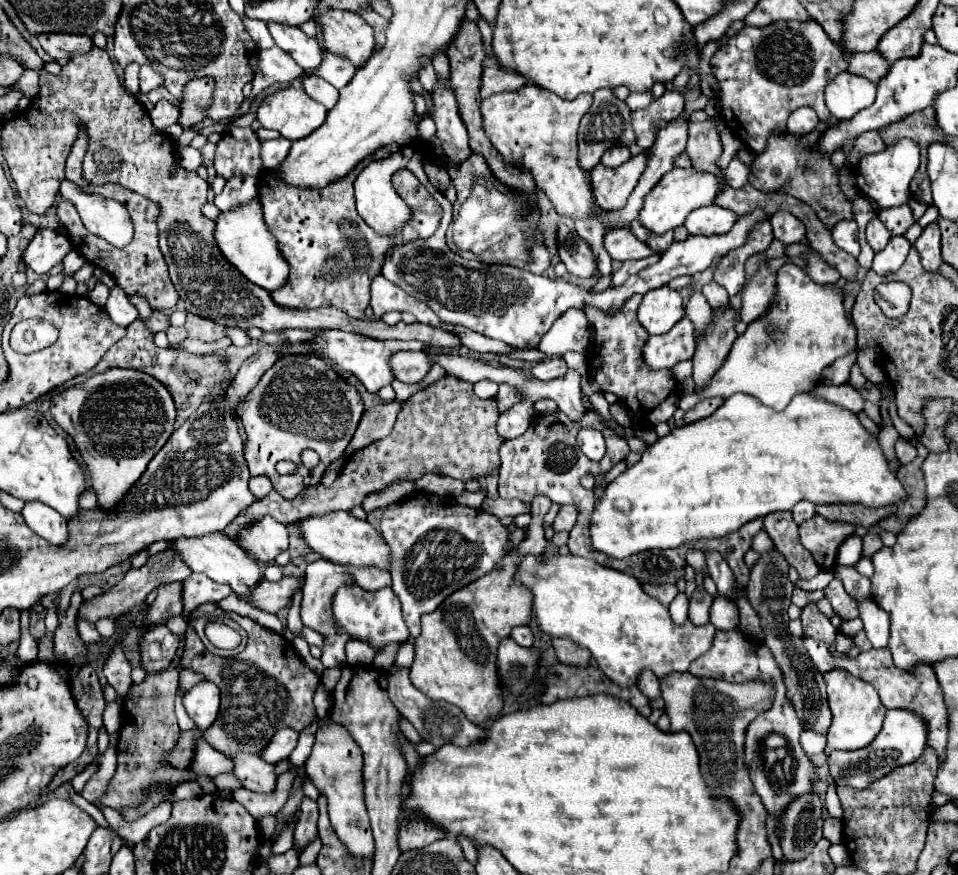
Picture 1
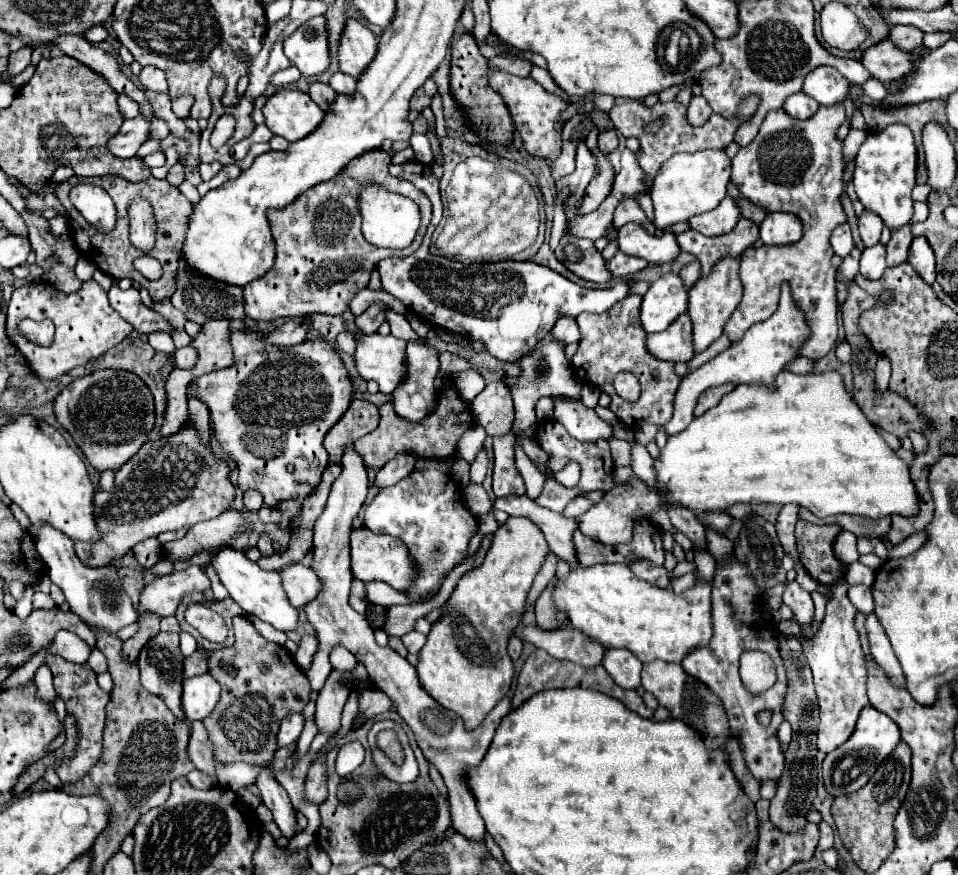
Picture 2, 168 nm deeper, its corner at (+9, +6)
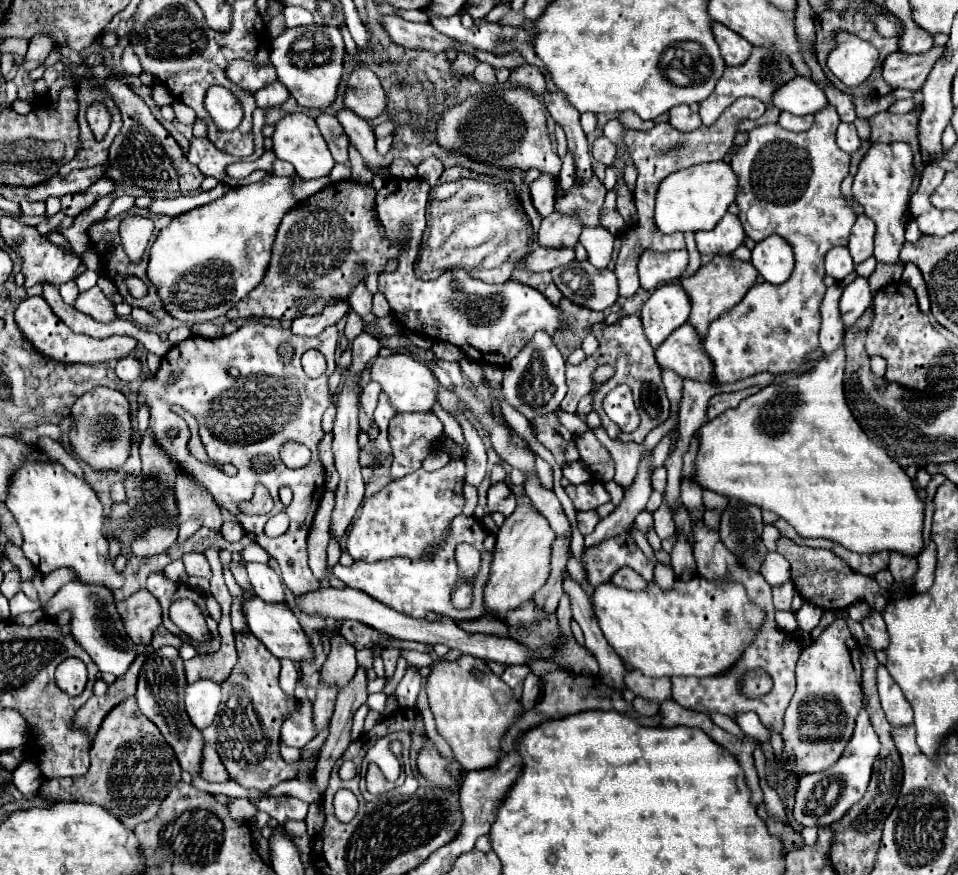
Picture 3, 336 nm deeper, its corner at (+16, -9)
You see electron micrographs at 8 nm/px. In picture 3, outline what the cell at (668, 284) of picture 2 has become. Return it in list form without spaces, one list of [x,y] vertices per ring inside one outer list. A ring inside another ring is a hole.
[[[680,282],[658,286],[642,306],[642,326],[652,348],[662,344],[690,314],[690,300]]]

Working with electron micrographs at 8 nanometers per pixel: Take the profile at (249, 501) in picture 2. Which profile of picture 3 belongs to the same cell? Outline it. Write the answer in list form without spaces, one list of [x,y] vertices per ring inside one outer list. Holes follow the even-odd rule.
[[[226,520],[226,522],[222,524],[222,536],[224,536],[228,542],[238,542],[238,540],[242,540],[244,534],[246,534],[244,528],[240,528],[240,524],[236,524],[236,520]]]

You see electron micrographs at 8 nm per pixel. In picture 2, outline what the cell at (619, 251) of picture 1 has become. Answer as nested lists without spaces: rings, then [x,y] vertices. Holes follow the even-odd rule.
[[[627,223],[619,229],[619,249],[627,255],[647,259],[649,265],[671,263],[681,253],[681,247],[671,231],[665,231],[661,237],[649,235],[641,223]]]

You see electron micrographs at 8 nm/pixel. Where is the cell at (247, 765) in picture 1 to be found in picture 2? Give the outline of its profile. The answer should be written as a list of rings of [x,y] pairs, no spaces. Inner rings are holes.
[[[269,769],[261,771],[257,787],[263,795],[263,805],[273,813],[273,821],[281,829],[281,835],[291,841],[297,835],[297,819],[293,813],[293,805],[287,797],[287,791],[271,777]]]

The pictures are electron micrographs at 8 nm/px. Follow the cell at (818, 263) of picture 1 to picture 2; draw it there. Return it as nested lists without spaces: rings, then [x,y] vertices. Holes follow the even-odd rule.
[[[845,103],[821,107],[813,117],[801,121],[789,117],[783,109],[767,113],[755,141],[741,147],[733,157],[731,181],[741,195],[761,207],[765,213],[793,213],[803,223],[803,237],[787,249],[771,249],[767,245],[759,249],[747,249],[741,255],[741,281],[743,299],[737,311],[727,319],[723,333],[731,343],[737,343],[743,333],[765,319],[769,319],[779,305],[781,285],[791,285],[795,305],[803,311],[811,335],[799,349],[799,357],[821,359],[837,345],[837,301],[835,301],[835,267],[831,265],[833,249],[829,237],[833,229],[847,223],[847,215],[841,205],[845,155],[843,141],[837,139],[837,129],[845,121]]]

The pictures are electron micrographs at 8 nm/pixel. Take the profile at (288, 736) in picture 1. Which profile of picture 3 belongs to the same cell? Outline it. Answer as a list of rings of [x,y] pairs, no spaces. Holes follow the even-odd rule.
[[[300,700],[298,710],[282,724],[280,742],[286,746],[304,748],[314,736],[316,736],[316,730],[312,724],[312,702]]]

